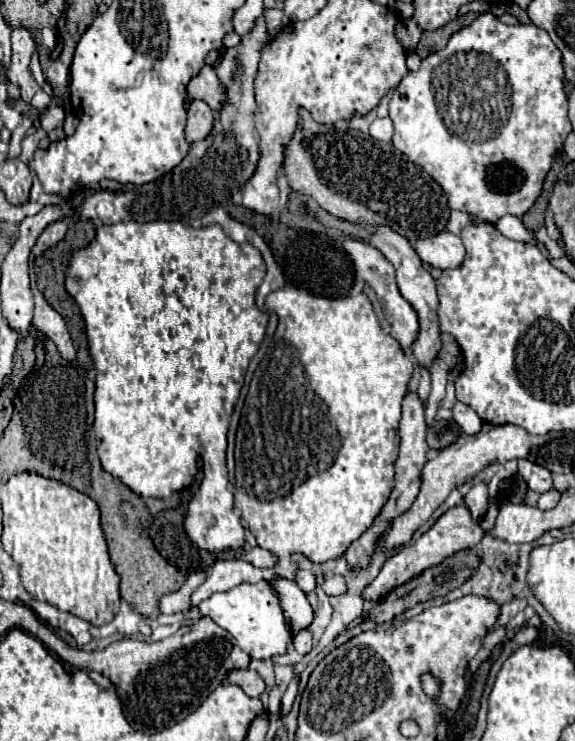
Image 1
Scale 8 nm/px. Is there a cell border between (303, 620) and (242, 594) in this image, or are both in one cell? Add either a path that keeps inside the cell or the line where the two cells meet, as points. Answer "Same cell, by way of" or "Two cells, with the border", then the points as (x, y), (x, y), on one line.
Two cells, with the border (269, 581), (273, 591), (278, 595), (279, 605), (282, 607), (286, 624), (290, 627), (293, 635)

